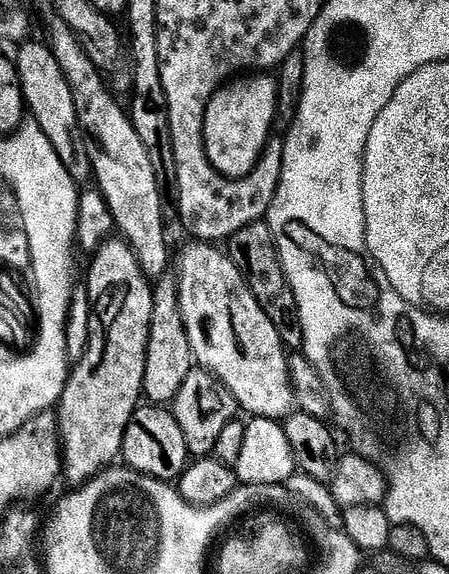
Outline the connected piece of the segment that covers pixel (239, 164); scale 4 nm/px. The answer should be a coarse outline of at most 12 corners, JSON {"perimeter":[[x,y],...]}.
{"perimeter":[[271,74],[223,85],[205,109],[205,151],[231,180],[260,167],[279,112]]}

